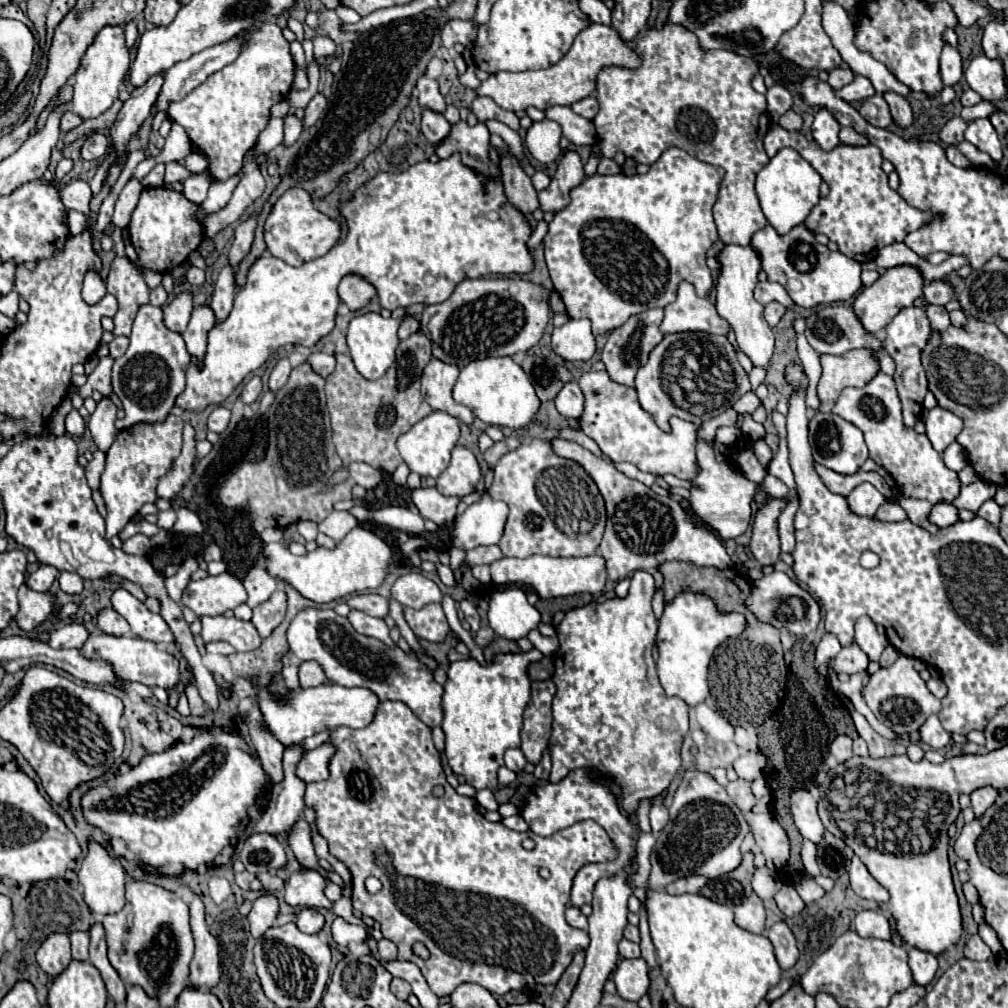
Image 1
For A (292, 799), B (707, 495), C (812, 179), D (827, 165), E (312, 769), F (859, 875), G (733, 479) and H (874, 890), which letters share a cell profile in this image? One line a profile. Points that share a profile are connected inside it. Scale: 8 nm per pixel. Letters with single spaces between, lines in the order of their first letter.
A
B G
C
D
E
F H

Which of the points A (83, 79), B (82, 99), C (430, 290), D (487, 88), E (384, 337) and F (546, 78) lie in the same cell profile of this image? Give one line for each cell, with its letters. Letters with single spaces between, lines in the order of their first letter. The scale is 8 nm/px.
A B
C
D F
E

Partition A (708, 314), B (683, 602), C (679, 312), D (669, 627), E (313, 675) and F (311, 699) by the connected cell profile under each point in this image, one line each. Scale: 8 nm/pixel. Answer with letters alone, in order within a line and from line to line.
A C
B D
E
F

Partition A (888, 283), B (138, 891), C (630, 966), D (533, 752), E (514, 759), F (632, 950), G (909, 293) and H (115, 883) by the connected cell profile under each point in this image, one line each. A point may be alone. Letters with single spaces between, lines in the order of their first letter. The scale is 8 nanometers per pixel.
A G
B
C
D
E
F
H

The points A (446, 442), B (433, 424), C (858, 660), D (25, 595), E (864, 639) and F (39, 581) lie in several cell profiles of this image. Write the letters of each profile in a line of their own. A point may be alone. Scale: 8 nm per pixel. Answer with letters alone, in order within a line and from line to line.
A B
C
D
E
F

